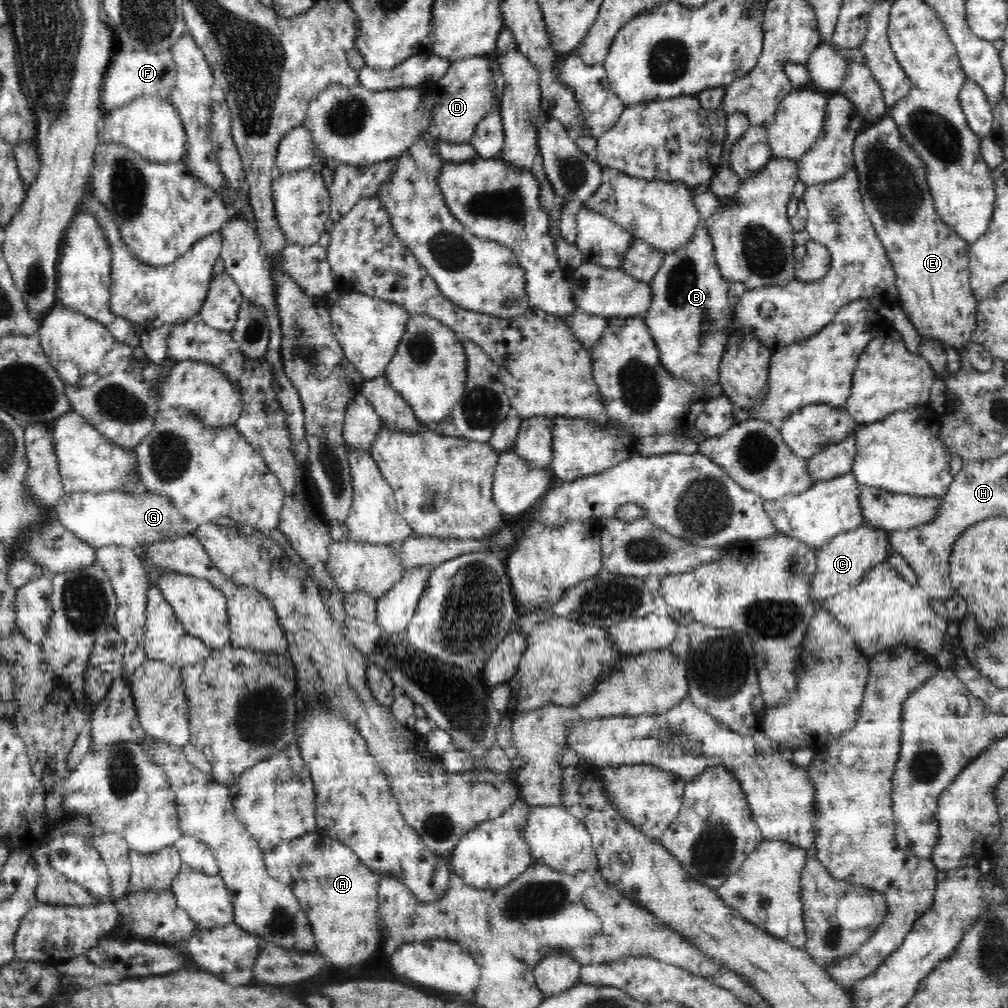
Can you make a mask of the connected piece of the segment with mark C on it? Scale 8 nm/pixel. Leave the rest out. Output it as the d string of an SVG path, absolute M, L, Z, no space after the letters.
M862 525L860 528L842 532L816 549L817 568L811 580L810 596L818 603L836 596L839 592L860 584L862 577L874 566L888 561L892 551L889 535L878 527Z

